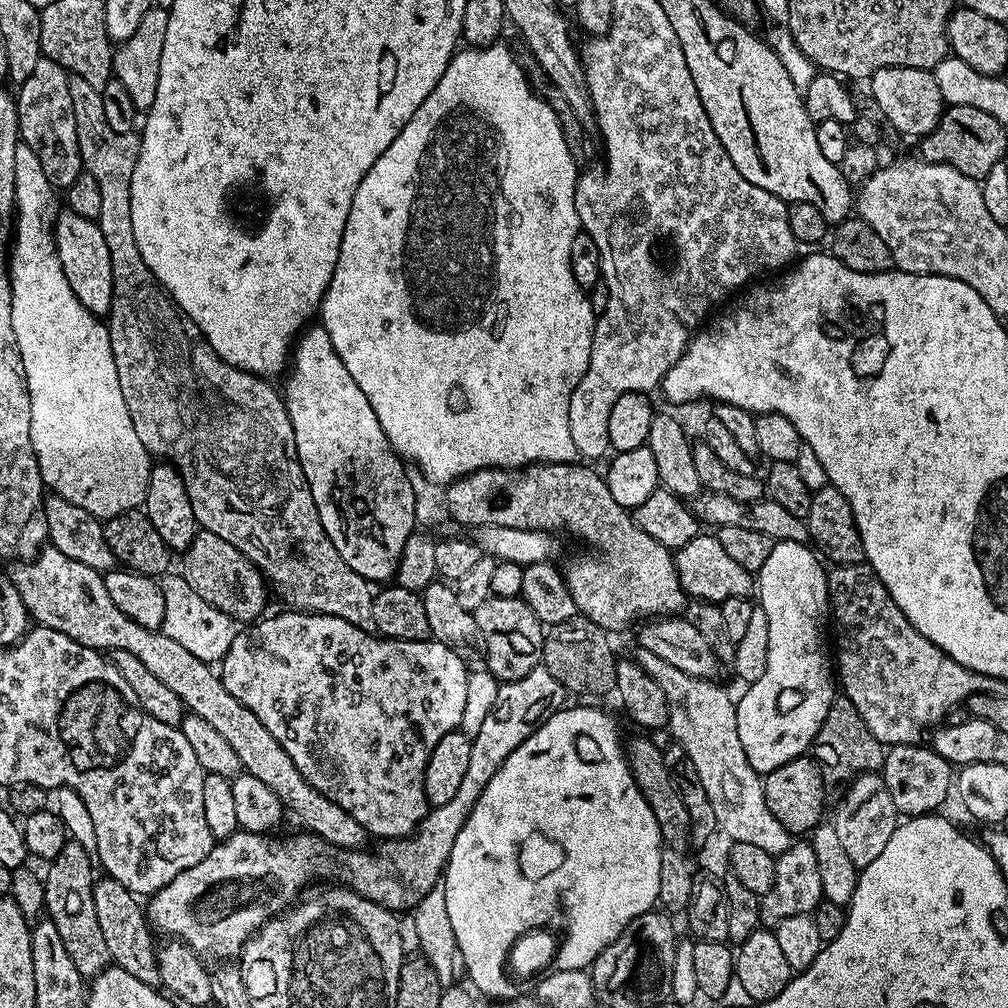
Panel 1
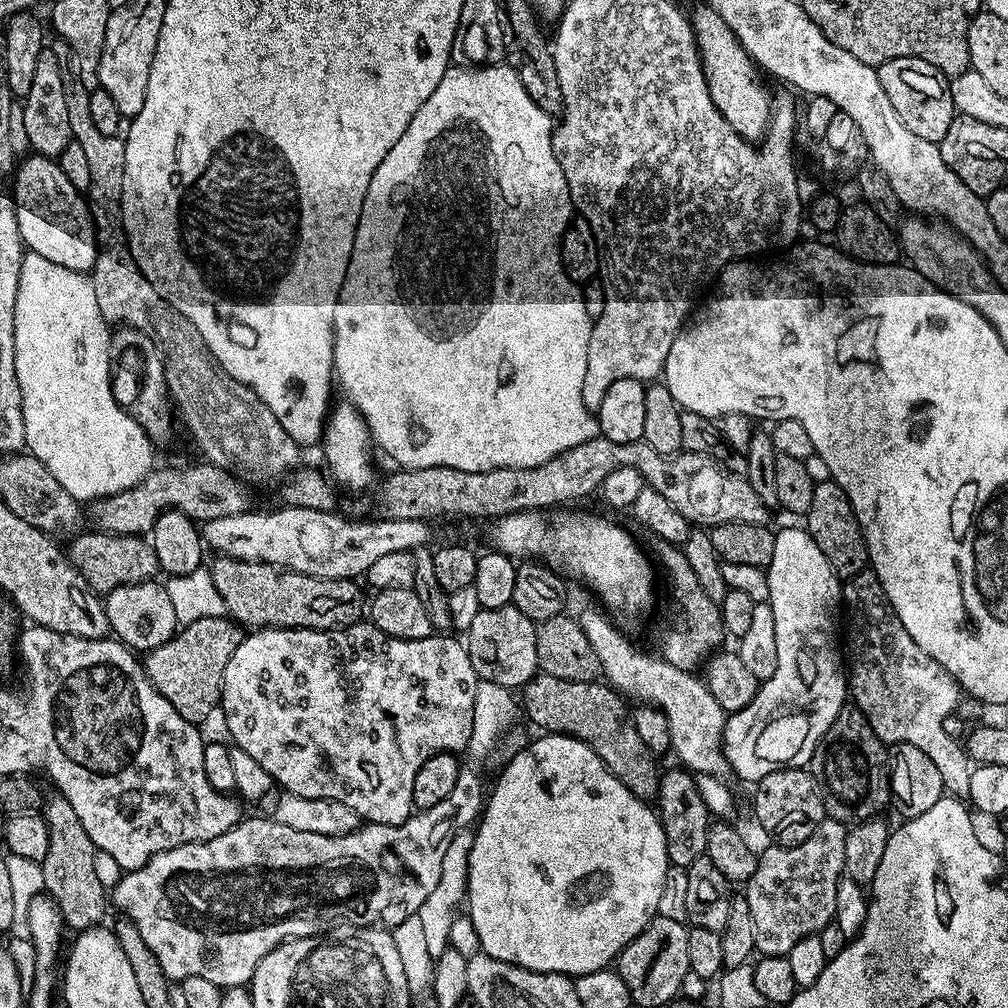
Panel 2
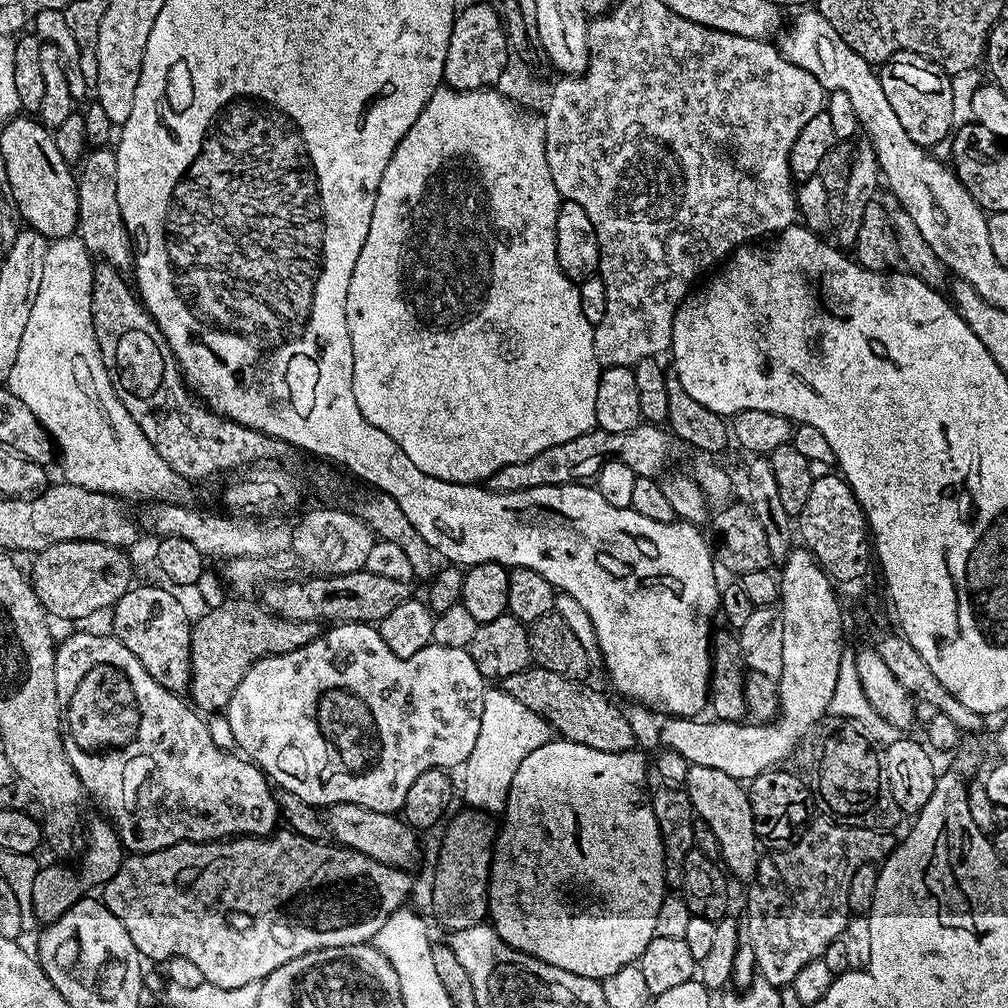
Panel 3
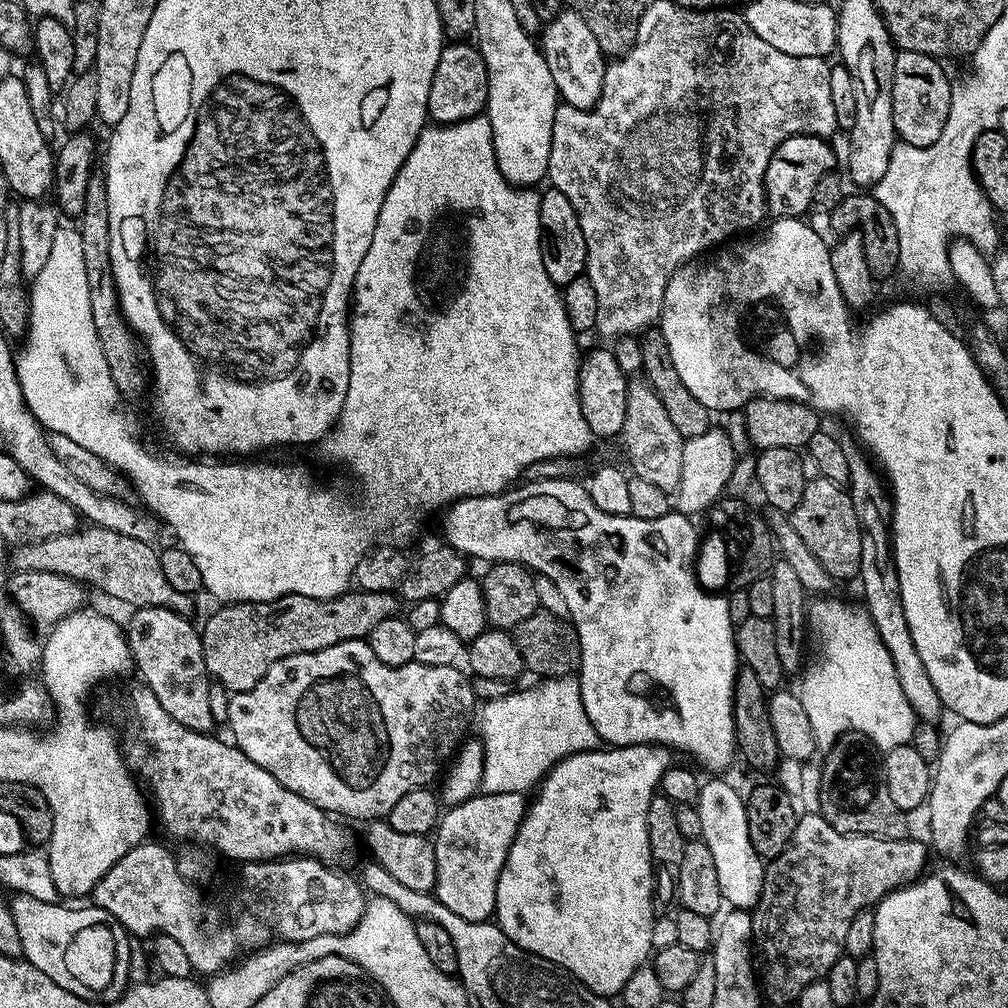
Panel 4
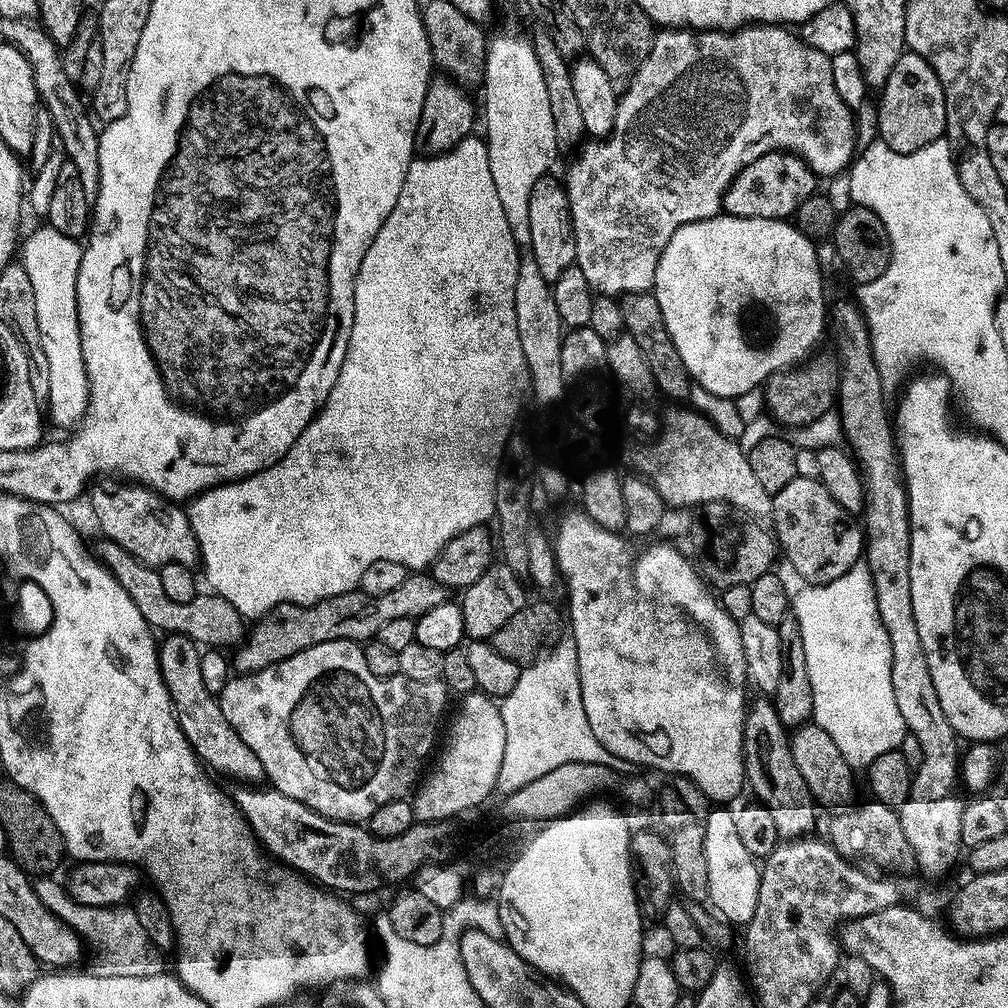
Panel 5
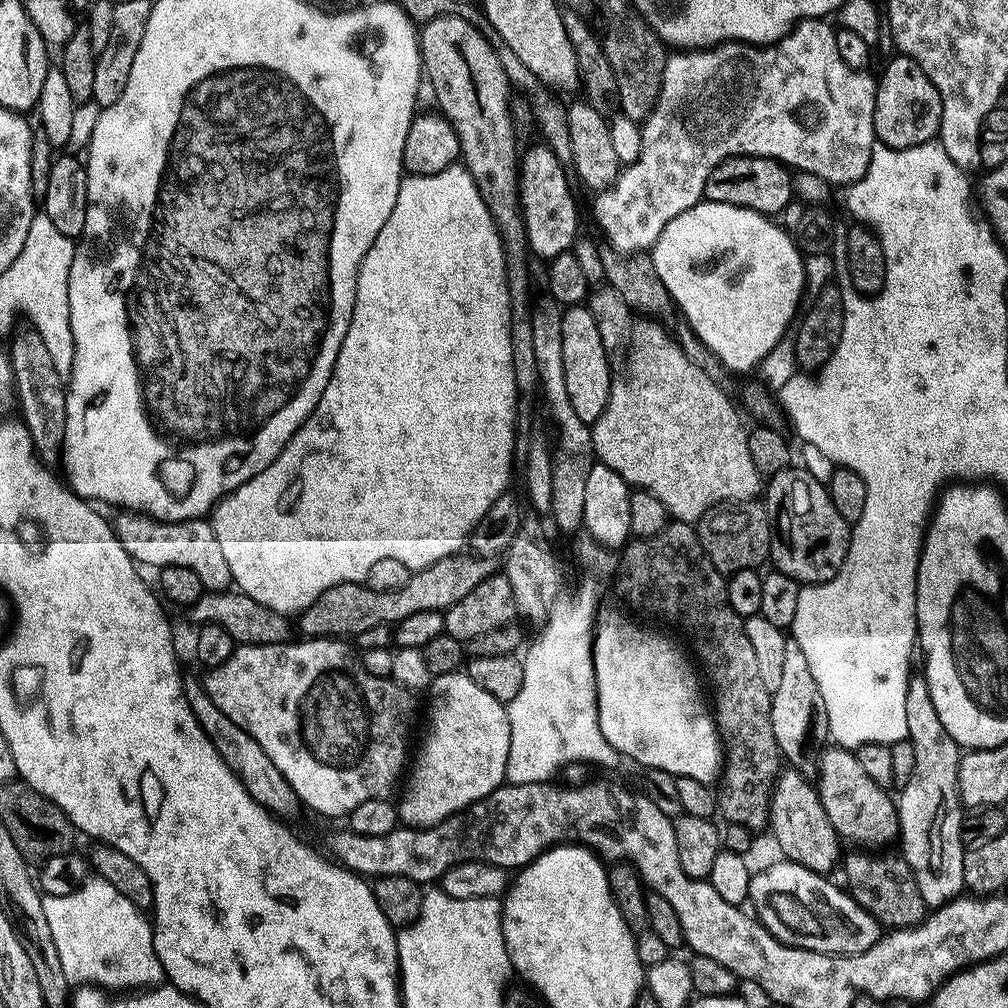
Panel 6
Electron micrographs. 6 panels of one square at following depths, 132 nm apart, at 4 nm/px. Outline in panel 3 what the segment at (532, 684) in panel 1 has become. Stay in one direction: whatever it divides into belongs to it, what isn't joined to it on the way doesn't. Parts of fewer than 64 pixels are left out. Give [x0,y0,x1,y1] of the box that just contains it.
[102,830,412,987]

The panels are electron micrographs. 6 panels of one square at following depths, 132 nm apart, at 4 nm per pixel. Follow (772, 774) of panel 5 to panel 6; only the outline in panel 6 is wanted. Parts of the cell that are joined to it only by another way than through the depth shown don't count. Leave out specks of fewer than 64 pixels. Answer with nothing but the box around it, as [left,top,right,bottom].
[768,766,842,874]

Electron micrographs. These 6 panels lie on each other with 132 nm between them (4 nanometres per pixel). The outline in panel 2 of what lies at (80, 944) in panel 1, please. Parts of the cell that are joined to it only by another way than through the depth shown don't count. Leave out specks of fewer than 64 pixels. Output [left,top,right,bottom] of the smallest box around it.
[40,795,106,930]

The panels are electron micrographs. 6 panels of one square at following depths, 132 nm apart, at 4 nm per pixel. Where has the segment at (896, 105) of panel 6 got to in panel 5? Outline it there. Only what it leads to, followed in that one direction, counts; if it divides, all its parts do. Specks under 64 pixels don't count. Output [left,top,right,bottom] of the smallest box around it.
[878,50,946,154]

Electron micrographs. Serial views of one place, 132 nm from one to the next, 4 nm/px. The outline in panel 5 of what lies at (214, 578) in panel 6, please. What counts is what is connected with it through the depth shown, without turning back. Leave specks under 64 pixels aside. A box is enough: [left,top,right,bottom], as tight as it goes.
[91,478,200,569]

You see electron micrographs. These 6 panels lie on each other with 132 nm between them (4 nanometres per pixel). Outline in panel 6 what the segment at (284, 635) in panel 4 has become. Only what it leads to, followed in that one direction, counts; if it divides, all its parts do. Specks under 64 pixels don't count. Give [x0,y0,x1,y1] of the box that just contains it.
[299,554,494,638]

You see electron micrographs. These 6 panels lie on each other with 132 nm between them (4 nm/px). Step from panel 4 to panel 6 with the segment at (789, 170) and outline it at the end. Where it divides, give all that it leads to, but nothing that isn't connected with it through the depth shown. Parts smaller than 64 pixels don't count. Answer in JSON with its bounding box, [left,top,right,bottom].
[704,156,794,218]

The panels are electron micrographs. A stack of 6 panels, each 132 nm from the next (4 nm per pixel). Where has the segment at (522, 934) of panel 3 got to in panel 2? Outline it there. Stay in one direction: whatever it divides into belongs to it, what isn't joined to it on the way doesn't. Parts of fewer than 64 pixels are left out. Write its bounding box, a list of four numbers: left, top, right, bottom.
[466,734,669,978]

